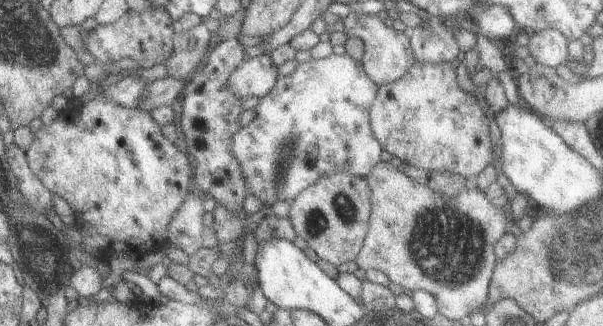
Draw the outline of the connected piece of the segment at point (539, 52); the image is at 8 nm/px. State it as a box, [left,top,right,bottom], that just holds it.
[526,28,567,69]

